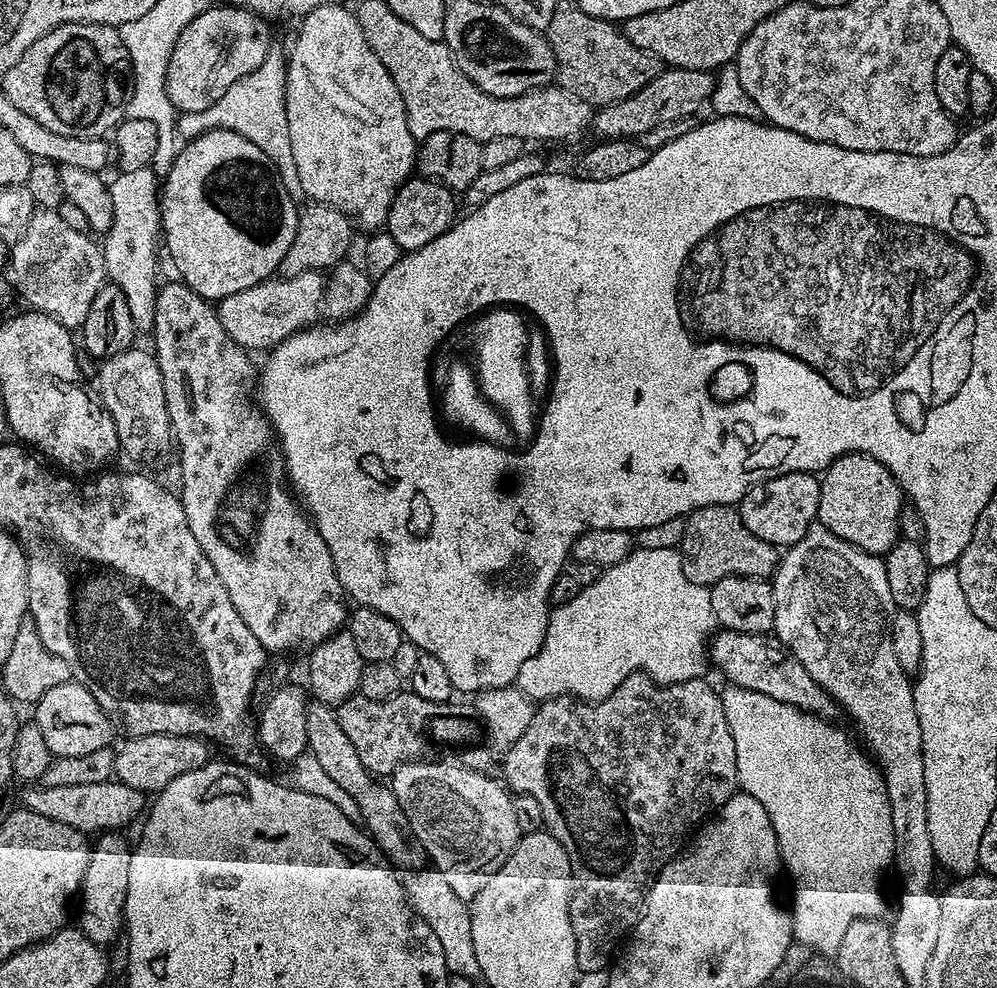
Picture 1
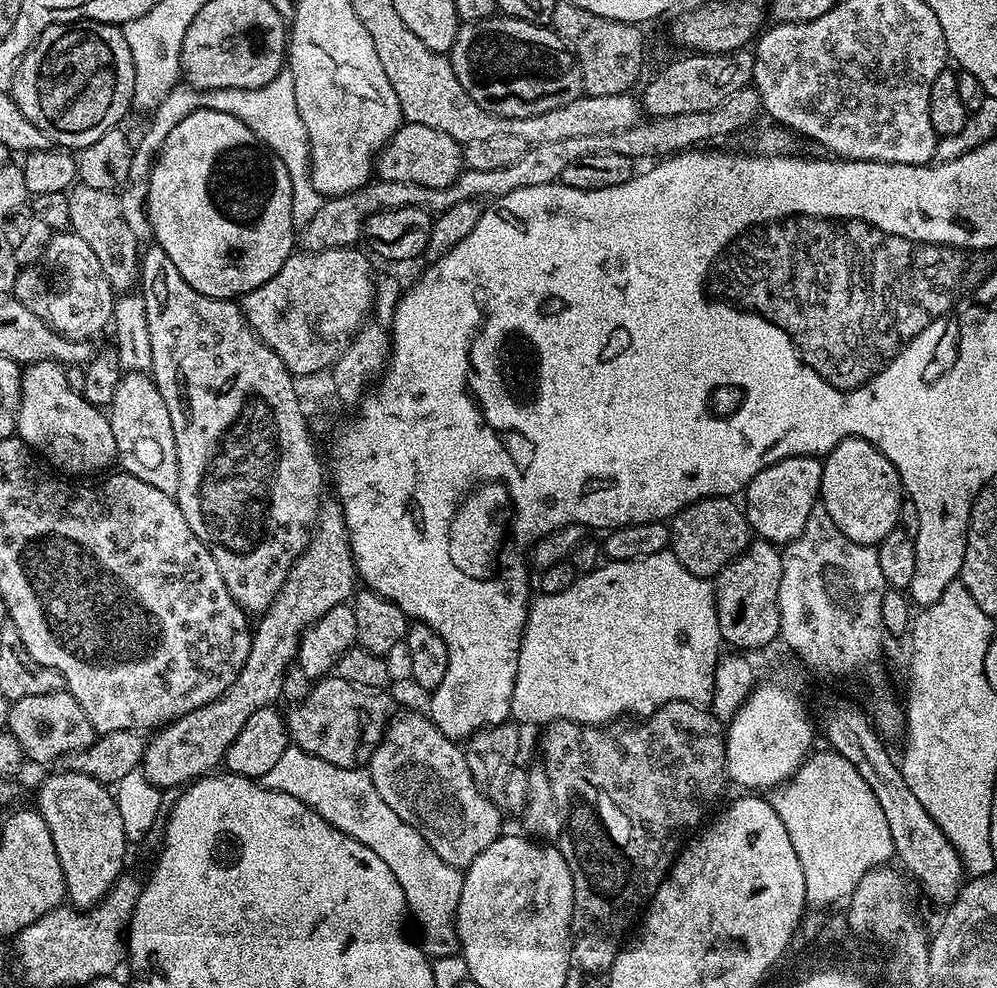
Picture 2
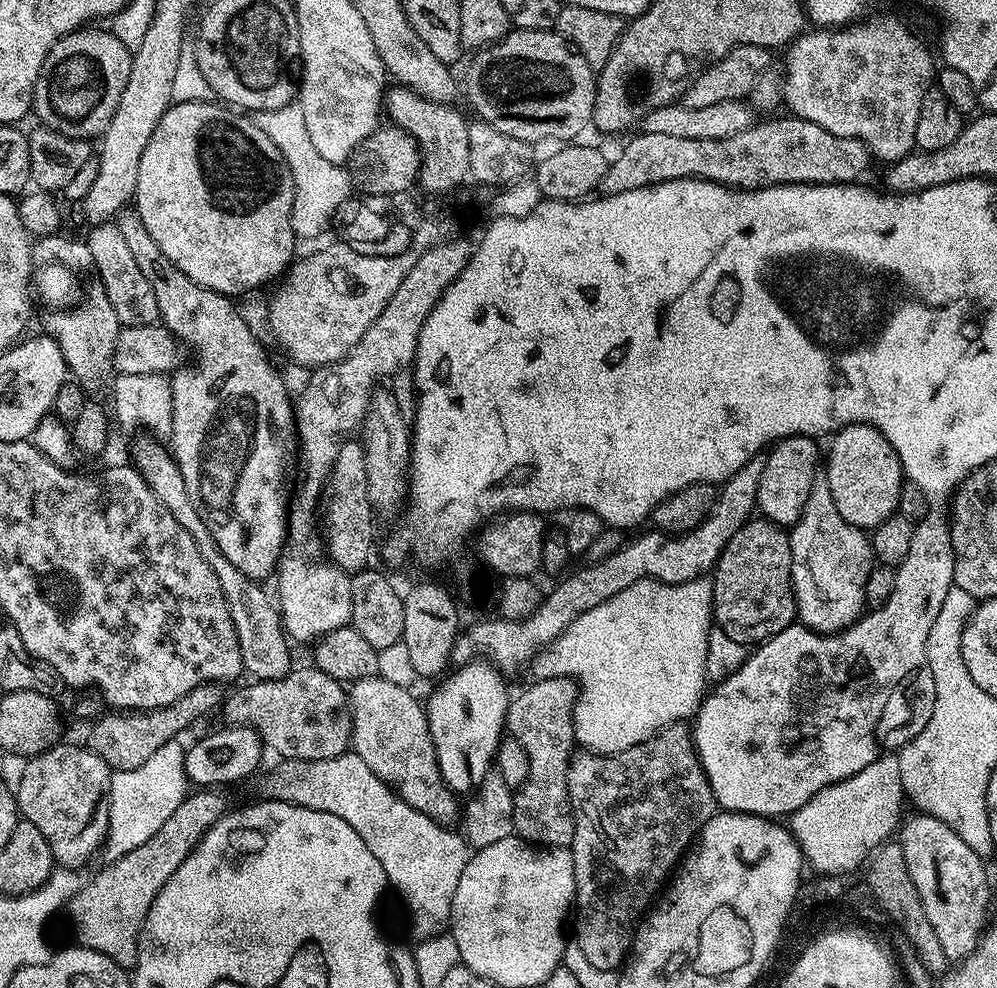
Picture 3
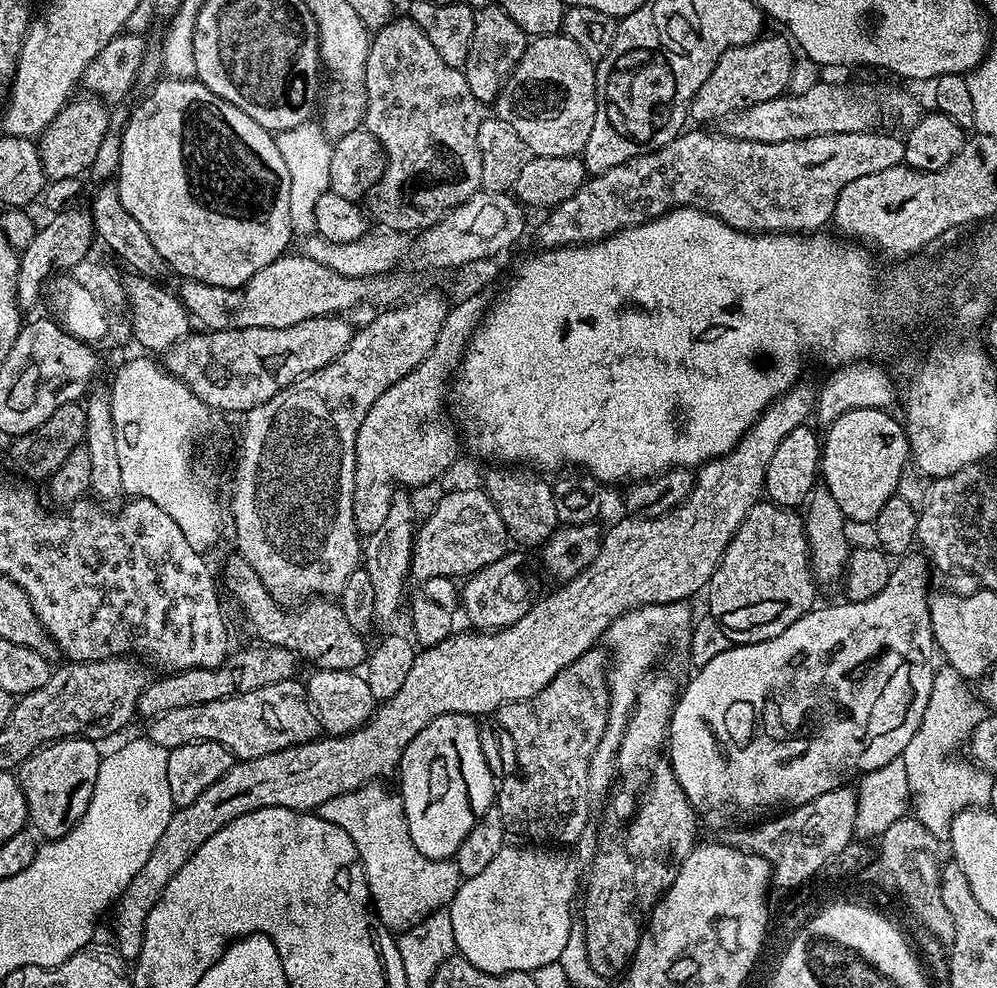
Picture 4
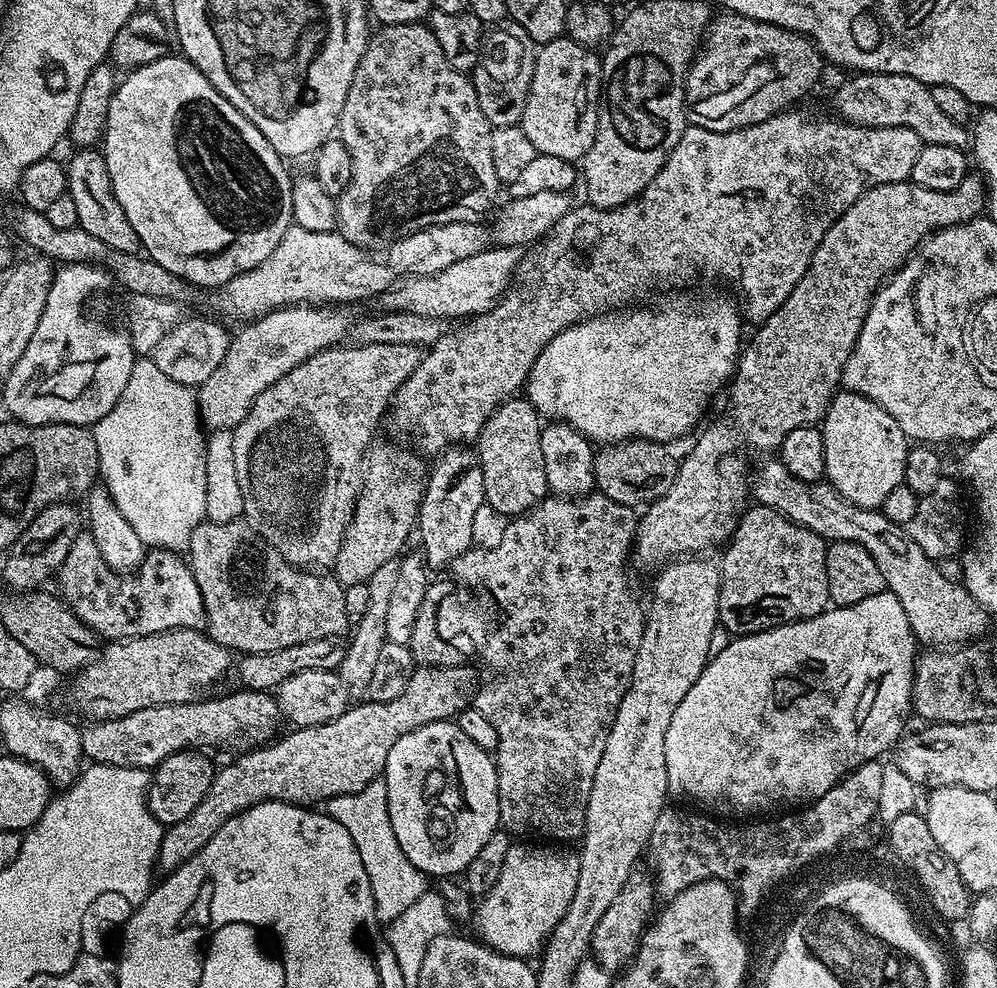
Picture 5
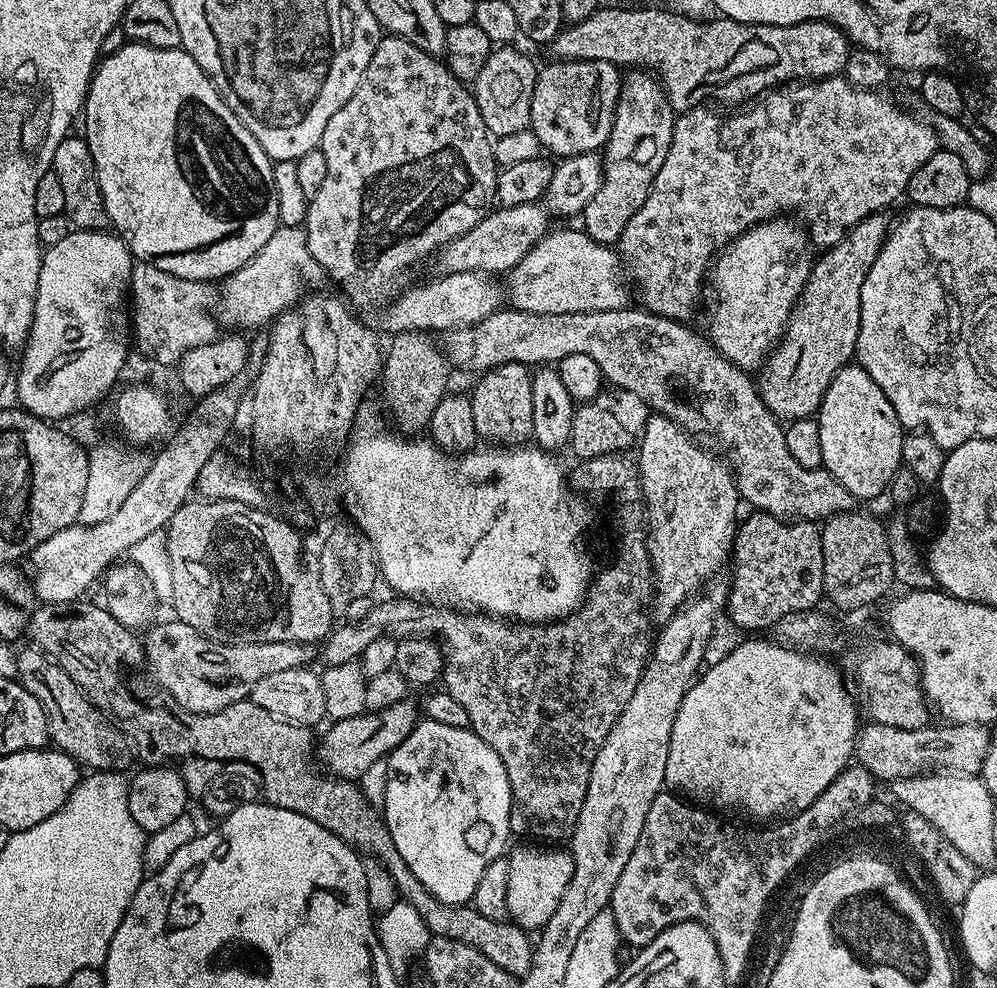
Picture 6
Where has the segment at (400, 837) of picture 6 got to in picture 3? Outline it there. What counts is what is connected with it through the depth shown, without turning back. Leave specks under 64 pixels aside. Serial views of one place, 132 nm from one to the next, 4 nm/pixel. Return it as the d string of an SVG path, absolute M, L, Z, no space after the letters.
M477 658L470 664L459 665L455 671L453 676L447 675L440 682L443 683L426 702L428 732L432 735L444 785L457 794L463 792L472 794L479 788L482 778L486 778L486 774L493 767L496 748L505 735L510 691L508 692L507 686L504 685L505 677L483 659Z

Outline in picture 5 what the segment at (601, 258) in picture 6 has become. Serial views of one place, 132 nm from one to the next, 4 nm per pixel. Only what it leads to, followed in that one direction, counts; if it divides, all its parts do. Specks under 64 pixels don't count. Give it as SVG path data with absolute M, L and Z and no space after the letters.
M489 246L470 258L462 258L462 262L454 262L454 266L446 266L438 274L401 279L395 287L383 293L383 307L394 312L435 316L445 322L477 316L493 308L497 300L508 291L521 259L519 247Z

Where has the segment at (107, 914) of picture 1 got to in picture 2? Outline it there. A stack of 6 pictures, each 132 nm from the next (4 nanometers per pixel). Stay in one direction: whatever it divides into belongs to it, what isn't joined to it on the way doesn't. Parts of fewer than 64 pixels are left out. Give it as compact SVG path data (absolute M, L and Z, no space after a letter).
M59 770L53 773L53 776L41 782L34 808L54 838L58 862L64 875L67 903L81 910L93 908L116 885L125 871L124 855L128 852L130 841L122 814L118 814L116 797L109 785L90 778L88 774Z

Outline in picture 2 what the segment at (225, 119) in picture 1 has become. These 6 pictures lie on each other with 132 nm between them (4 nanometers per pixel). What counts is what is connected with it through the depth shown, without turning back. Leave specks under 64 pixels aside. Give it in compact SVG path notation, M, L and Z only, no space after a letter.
M288 70L279 72L266 86L257 88L255 92L243 94L229 94L227 91L202 92L184 82L177 84L174 90L170 90L170 94L162 102L162 106L158 106L156 111L151 113L152 125L145 130L144 137L141 138L140 144L138 140L132 153L128 180L132 182L147 181L153 163L160 155L166 138L170 138L170 130L174 130L174 126L178 126L178 122L182 122L182 118L194 114L200 108L218 110L222 114L230 114L234 118L238 118L258 137L262 144L265 144L278 158L282 158L292 183L292 222L297 229L303 230L310 222L310 218L314 218L314 214L318 214L322 197L318 190L314 190L308 135L306 126L302 126L302 114L298 114L298 98L294 98L294 78L291 71Z

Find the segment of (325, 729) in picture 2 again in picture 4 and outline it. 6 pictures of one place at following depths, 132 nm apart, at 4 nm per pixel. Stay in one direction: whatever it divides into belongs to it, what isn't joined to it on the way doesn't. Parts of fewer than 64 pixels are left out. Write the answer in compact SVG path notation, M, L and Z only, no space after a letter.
M299 679L274 682L274 686L262 686L262 690L250 690L250 694L238 694L222 698L218 702L202 702L198 706L178 706L178 710L166 710L151 721L146 732L147 739L169 750L191 744L194 740L218 742L230 750L237 761L258 758L262 754L274 754L295 744L305 744L321 735L320 720L308 701L308 690Z

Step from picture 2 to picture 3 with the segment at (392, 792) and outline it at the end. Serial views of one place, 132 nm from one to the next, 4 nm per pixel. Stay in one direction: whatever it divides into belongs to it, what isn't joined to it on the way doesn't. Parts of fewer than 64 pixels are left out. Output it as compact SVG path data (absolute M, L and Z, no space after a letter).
M380 676L355 681L346 692L346 704L352 718L350 748L358 754L358 758L362 758L362 762L366 762L366 766L370 766L370 770L374 770L374 774L378 774L378 778L382 778L382 782L386 782L388 787L414 810L426 814L435 824L452 826L455 825L453 824L455 820L456 823L458 820L458 808L456 812L458 796L451 788L444 785L432 735L428 732L428 713L425 705L421 702L419 704L411 696L412 694L409 689L394 686L394 682L386 682Z

